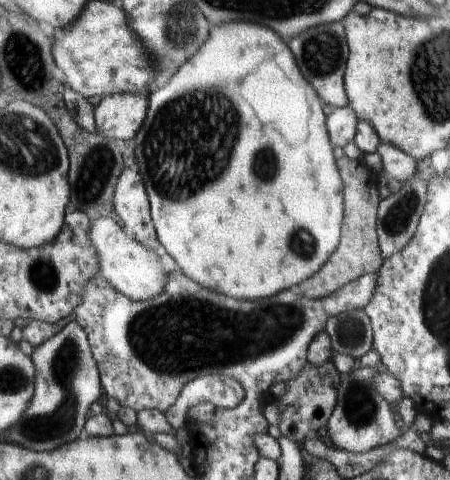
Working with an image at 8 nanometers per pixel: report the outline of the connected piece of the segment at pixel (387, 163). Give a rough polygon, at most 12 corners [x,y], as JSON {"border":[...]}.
{"border":[[381,143],[377,153],[388,178],[404,182],[417,162],[397,146]]}

